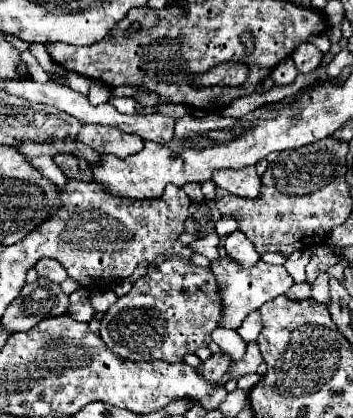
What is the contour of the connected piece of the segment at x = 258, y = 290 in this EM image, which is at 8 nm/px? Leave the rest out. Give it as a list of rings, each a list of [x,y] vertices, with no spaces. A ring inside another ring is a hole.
[[[224,256],[224,258],[214,260],[210,264],[210,270],[216,276],[220,304],[222,304],[222,318],[220,318],[218,326],[230,328],[230,330],[238,330],[238,326],[242,324],[242,320],[248,316],[250,310],[258,310],[264,302],[274,300],[280,294],[286,294],[286,290],[294,284],[292,276],[286,272],[284,266],[272,266],[262,260],[252,268],[242,268],[242,266],[238,266],[238,262],[234,262],[234,258]]]

